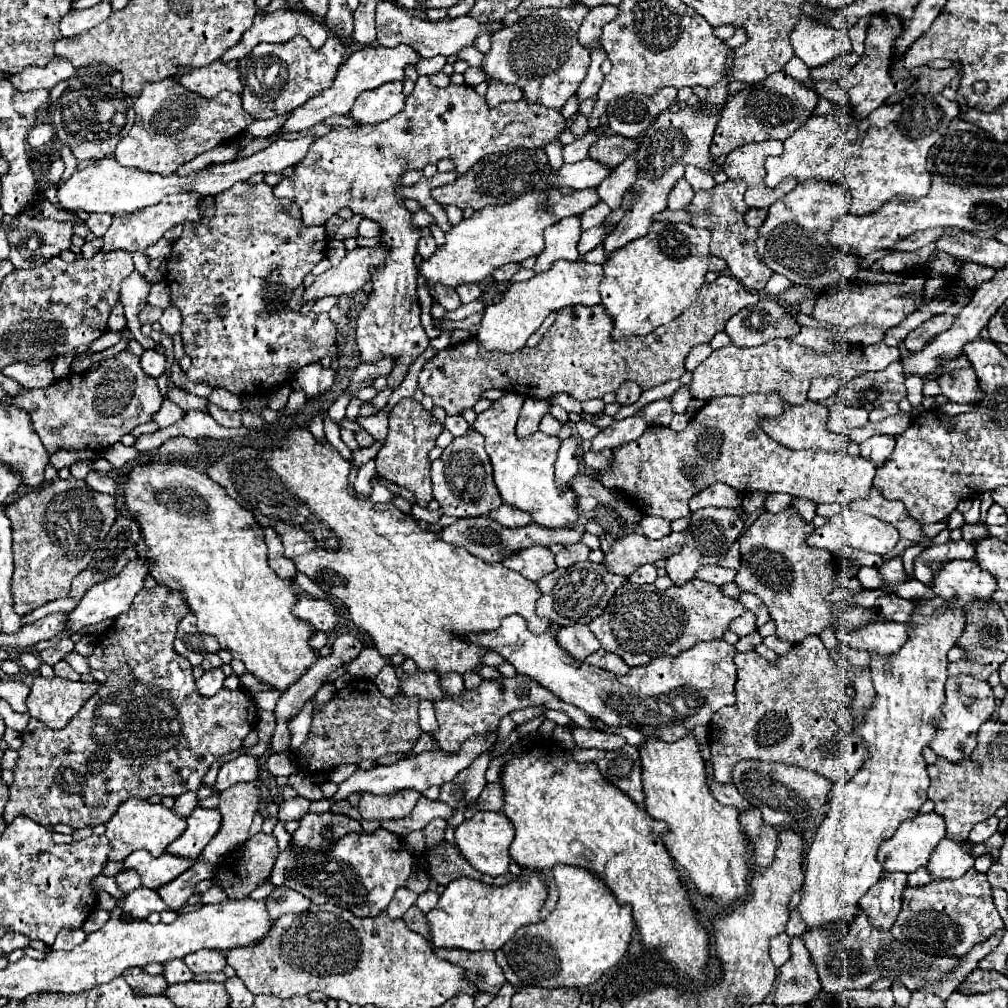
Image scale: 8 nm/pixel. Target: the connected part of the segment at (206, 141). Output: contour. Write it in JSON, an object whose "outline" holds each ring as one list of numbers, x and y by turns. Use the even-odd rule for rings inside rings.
{"outline":[[175,79,145,83,133,107,137,115,135,125,129,135,119,141,115,159,123,167,159,175,171,175,179,165,189,163,197,155,241,137,253,123,253,117,247,115,241,105,241,95,221,91,213,99,205,99,179,85]]}

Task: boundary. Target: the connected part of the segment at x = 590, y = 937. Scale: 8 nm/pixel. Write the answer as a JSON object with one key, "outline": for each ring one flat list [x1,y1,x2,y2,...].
{"outline":[[555,865,553,875,559,889,557,907,539,923,521,927,515,935,505,943,503,953,507,957,509,967,525,985,539,985,539,987,587,987,595,983,607,969,615,967,623,953,631,943,631,933,635,929,631,907,619,905,615,895,607,887,607,883,583,867,573,865]]}

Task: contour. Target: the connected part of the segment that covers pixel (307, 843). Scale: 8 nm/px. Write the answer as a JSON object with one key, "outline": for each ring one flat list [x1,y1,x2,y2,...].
{"outline":[[331,811,327,813,307,813,299,821,299,829,291,837,291,845,303,851,319,849,327,851,335,845,337,839,351,831,361,831,361,823,355,819,349,819,347,815,335,815]]}

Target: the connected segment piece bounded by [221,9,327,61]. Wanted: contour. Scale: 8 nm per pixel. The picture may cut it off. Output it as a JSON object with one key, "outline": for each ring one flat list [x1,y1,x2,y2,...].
{"outline":[[277,9,269,13,257,13,251,29,247,29,243,33,243,39,235,47,227,49,221,59,239,61,259,43,279,43,279,39,283,39,285,35,291,37,291,33,301,33,303,37,307,37,311,47,323,47,327,39,327,29,321,23,313,21,309,13,299,9]]}

